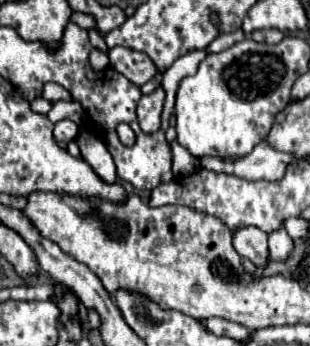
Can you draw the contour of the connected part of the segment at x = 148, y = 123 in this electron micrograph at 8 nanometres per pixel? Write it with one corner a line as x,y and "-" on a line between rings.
156,88
152,94
142,96
138,102
138,122
144,132
158,132
160,130
160,116
164,108
164,88

